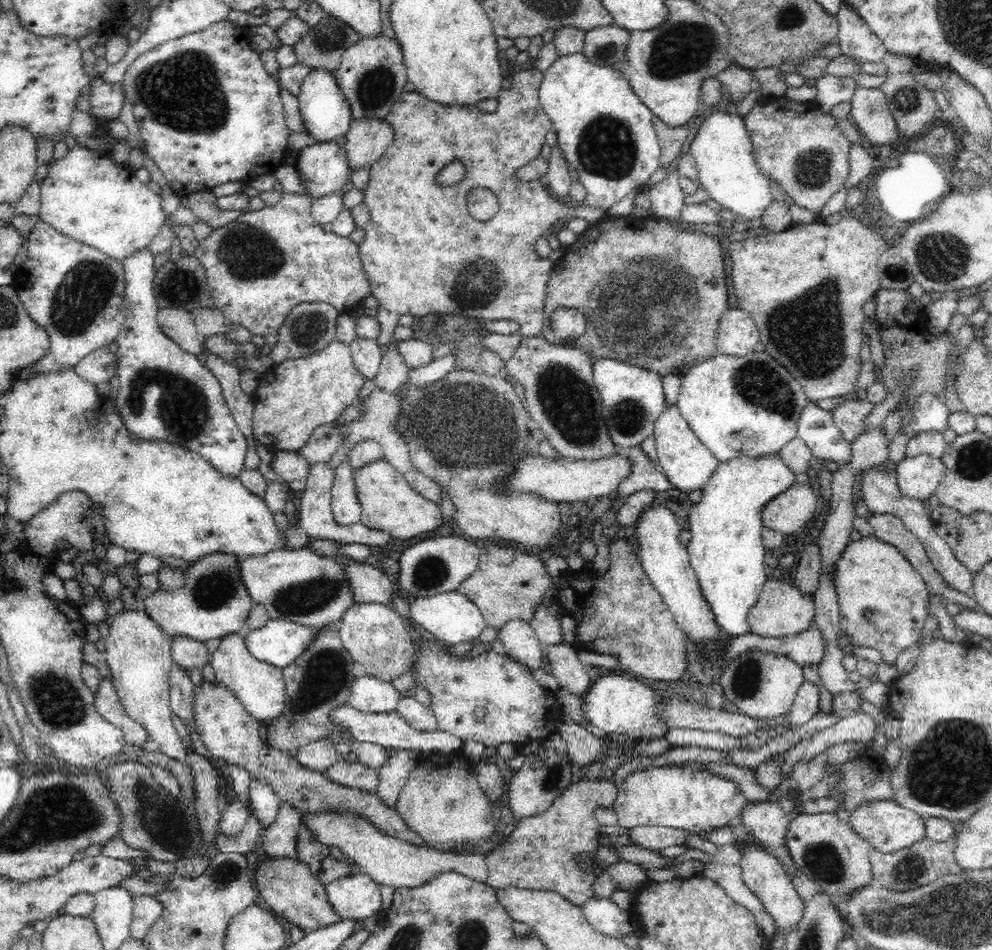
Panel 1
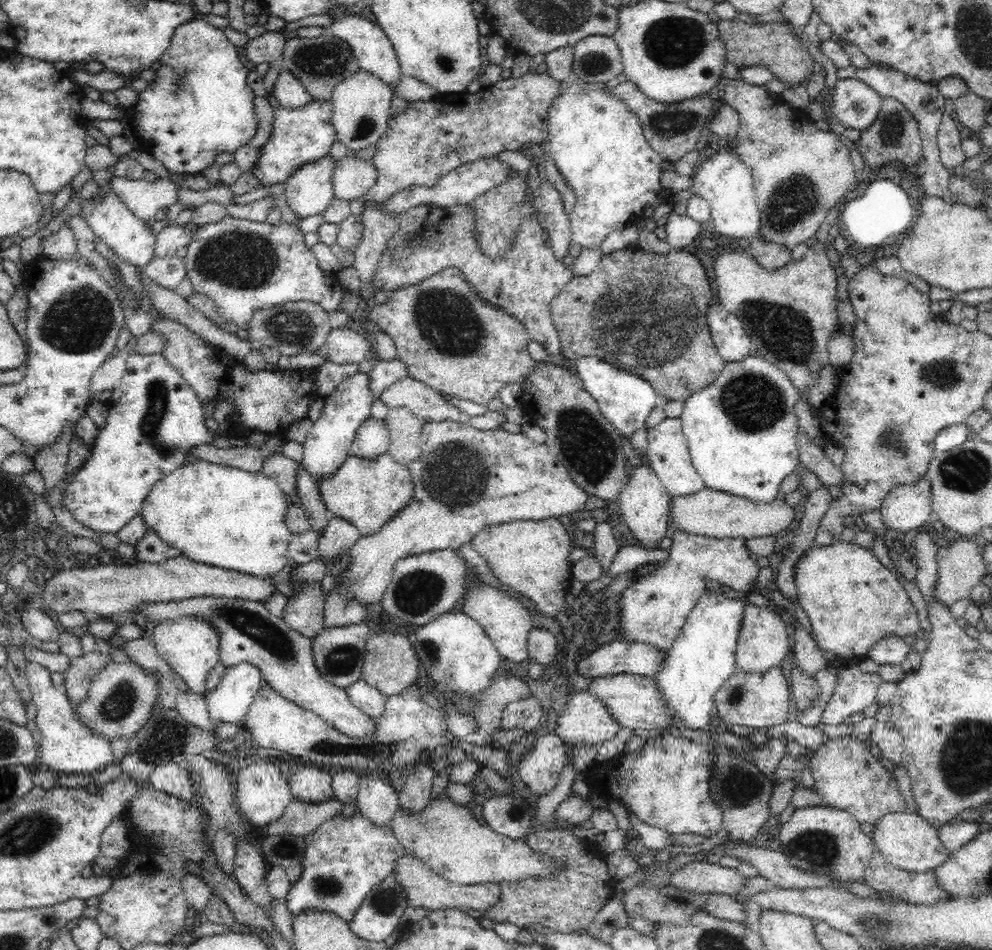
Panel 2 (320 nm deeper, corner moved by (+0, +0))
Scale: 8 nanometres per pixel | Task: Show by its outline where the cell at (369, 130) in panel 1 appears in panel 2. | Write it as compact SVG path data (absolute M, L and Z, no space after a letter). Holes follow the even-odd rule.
M351 153L335 161L332 174L332 192L334 198L351 203L364 199L365 194L374 186L376 169L370 162L354 159Z

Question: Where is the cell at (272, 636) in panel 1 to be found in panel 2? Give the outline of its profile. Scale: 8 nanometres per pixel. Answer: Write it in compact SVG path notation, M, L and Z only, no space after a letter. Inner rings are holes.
M248 663L227 668L222 682L214 690L209 691L205 698L211 723L209 732L218 735L218 728L222 724L235 726L236 729L245 727L246 714L250 712L250 706L252 706L256 693L262 688L262 685L260 671Z

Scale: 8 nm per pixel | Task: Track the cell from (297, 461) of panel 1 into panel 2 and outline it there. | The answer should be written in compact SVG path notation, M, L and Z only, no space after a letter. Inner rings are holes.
M276 452L263 460L260 471L276 480L285 496L296 497L296 461Z

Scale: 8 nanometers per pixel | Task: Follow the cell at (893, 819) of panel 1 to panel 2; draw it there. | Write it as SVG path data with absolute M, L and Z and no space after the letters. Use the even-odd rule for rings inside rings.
M890 813L884 815L872 833L876 849L888 863L906 872L934 871L949 859L949 853L940 841L939 830L916 813Z

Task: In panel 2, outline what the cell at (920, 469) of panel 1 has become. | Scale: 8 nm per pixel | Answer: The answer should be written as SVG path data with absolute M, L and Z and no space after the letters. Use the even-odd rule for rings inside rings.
M924 478L914 484L894 488L884 498L879 511L886 530L905 533L928 524L935 519L934 512L932 512L932 491L929 481Z

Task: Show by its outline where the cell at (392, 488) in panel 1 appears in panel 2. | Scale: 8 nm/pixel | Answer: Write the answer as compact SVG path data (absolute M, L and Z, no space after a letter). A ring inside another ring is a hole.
M389 452L375 459L349 454L330 476L320 476L316 483L329 517L348 521L360 531L362 537L378 532L383 524L408 504L413 494L407 465L396 462Z

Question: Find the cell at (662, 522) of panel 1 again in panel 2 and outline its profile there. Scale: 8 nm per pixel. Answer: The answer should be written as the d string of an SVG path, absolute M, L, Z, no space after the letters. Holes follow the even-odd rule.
M646 464L634 466L627 473L626 482L616 503L620 507L619 512L625 518L633 538L646 549L658 548L658 542L664 538L666 525L669 523L668 512L671 508L671 497L652 467Z

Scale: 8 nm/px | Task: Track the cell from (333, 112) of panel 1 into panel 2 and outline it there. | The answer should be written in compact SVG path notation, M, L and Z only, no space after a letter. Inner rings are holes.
M316 99L299 109L275 108L270 138L262 148L258 148L257 160L248 173L256 177L262 187L271 188L275 184L283 186L295 170L328 155L336 141L335 128L331 121L332 108L331 102L324 103Z

